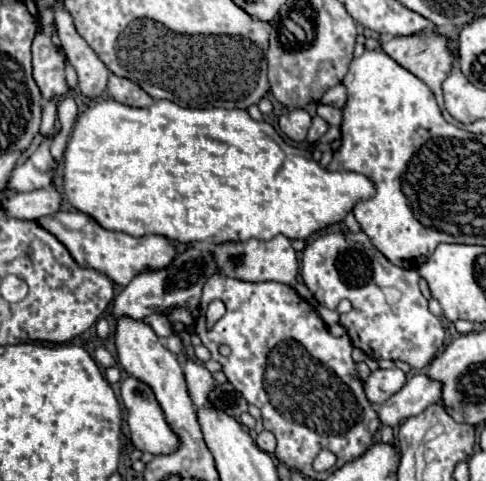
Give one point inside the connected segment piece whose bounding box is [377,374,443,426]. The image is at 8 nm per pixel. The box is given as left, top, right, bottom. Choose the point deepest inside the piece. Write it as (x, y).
(420, 392)

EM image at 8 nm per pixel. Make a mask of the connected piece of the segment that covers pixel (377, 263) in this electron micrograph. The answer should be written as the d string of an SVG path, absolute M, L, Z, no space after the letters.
M327 234L311 242L303 250L301 260L301 274L307 288L313 292L315 300L331 310L339 306L341 300L349 300L353 304L353 310L341 316L341 324L347 328L347 334L353 342L353 346L361 348L371 358L389 358L389 360L403 360L411 364L415 370L421 370L429 366L429 362L437 356L437 352L443 346L445 330L441 326L441 320L433 316L427 308L427 300L423 298L419 290L419 274L415 268L399 268L391 264L375 246L357 242L349 242L343 234Z

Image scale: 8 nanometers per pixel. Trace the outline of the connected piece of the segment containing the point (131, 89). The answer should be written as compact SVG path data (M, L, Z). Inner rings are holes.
M115 74L109 76L107 90L109 90L109 94L117 102L127 104L127 106L145 108L145 106L151 106L153 104L153 98L147 92L143 92L135 82L131 82L127 78L121 78L121 76L115 76Z

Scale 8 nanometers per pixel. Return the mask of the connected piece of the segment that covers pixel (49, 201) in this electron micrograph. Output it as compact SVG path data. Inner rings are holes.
M55 188L33 190L33 192L15 192L3 200L3 208L9 216L17 220L39 220L43 216L57 214L61 208L61 194Z

